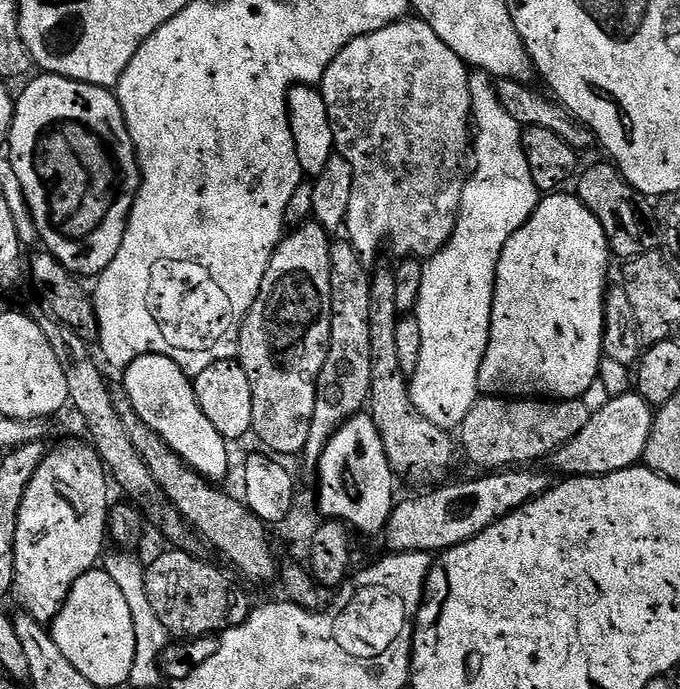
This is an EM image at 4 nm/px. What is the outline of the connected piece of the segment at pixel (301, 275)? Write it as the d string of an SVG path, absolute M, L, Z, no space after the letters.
M309 222L300 228L291 229L281 239L280 245L274 250L270 262L266 266L266 274L262 278L262 286L258 290L258 298L254 306L246 314L244 325L240 328L239 361L246 370L246 378L250 378L250 394L254 394L254 418L252 419L251 435L257 436L265 444L269 453L301 455L306 446L306 438L310 438L310 418L314 418L314 402L318 378L322 374L322 366L326 366L326 354L330 350L330 322L332 321L332 295L330 294L330 250L332 240L330 233L321 224Z

